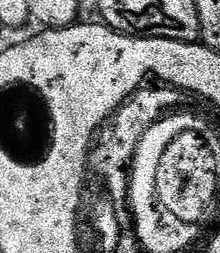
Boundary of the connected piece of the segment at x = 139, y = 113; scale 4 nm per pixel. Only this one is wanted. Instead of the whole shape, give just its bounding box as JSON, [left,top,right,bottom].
[91,86,188,227]

